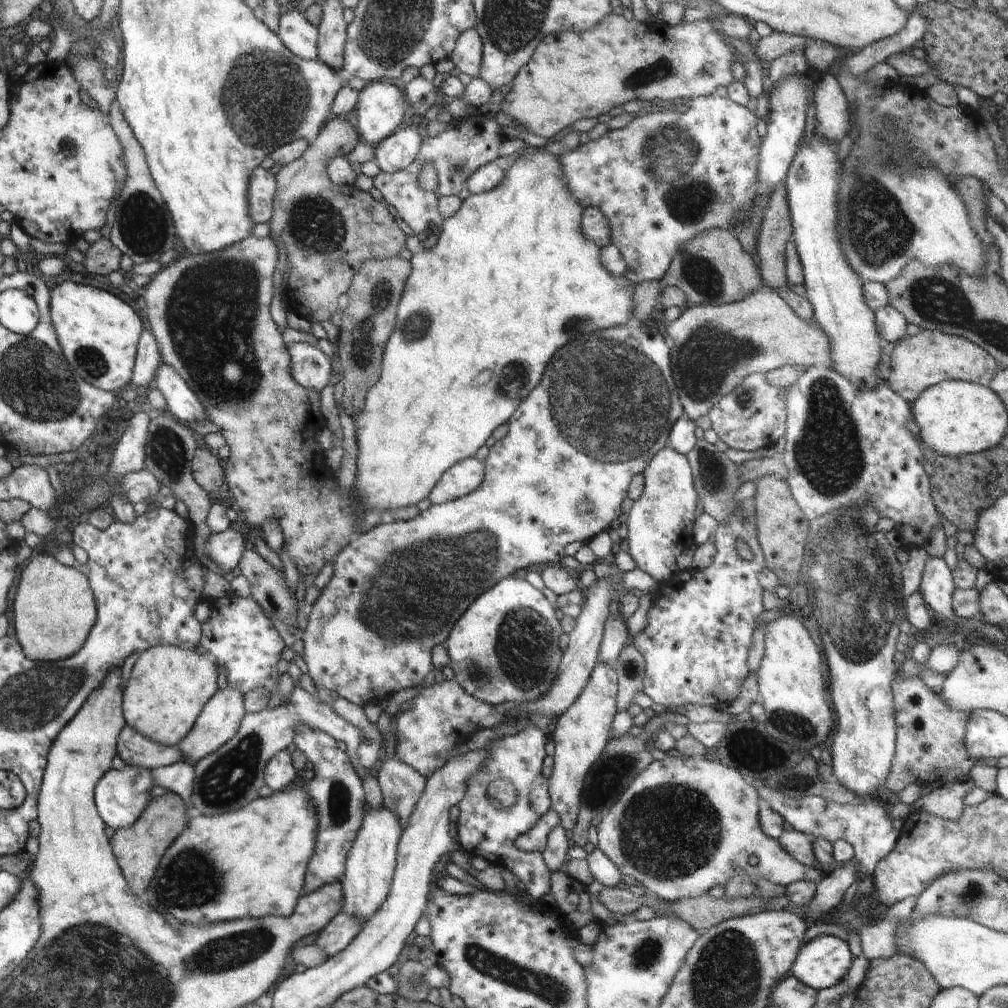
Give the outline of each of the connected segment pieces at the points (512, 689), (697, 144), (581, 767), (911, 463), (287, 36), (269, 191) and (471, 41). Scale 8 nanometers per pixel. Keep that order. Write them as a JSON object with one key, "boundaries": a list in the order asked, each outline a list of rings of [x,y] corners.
{"boundaries":[[[[510,575],[483,592],[476,606],[470,606],[451,630],[444,647],[449,654],[448,666],[454,671],[455,681],[468,694],[493,707],[504,702],[522,704],[539,700],[558,680],[558,664],[563,658],[558,646],[560,634],[560,620],[556,618],[556,612],[544,594],[526,579]]],[[[714,94],[707,97],[696,97],[689,104],[681,106],[677,110],[660,106],[636,117],[624,128],[608,131],[606,135],[599,139],[584,139],[574,152],[560,155],[559,158],[563,163],[568,188],[584,206],[584,209],[598,207],[607,215],[611,223],[611,244],[621,250],[627,264],[627,272],[624,276],[629,285],[634,288],[643,281],[660,280],[666,276],[670,272],[671,262],[674,260],[675,254],[679,253],[679,250],[683,249],[687,242],[695,239],[705,230],[728,229],[731,231],[735,228],[743,209],[749,206],[755,196],[757,178],[759,177],[759,150],[762,148],[762,144],[763,140],[760,140],[760,134],[756,132],[756,116],[746,106],[732,102],[730,97],[720,97],[720,95]]],[[[599,661],[578,700],[556,720],[552,738],[555,746],[554,767],[550,776],[552,808],[559,814],[561,822],[559,825],[567,832],[578,824],[576,816],[579,816],[580,792],[583,792],[582,780],[585,780],[591,766],[599,760],[602,750],[608,746],[610,724],[618,712],[616,675],[614,667]]],[[[807,367],[787,390],[787,432],[782,461],[787,466],[784,480],[796,504],[808,520],[832,513],[840,507],[872,500],[880,518],[894,520],[894,532],[904,544],[924,547],[930,533],[942,521],[931,497],[931,482],[924,471],[923,449],[913,428],[912,403],[896,394],[887,382],[875,389],[850,382],[836,369]]],[[[298,6],[286,7],[279,16],[276,32],[294,55],[312,60],[318,56],[319,31],[300,11]]],[[[262,167],[256,169],[251,174],[251,184],[248,190],[250,216],[254,224],[271,221],[274,210],[274,192],[277,192],[274,174]]],[[[474,28],[467,30],[459,37],[450,60],[454,63],[455,72],[465,72],[468,76],[476,78],[479,76],[482,57],[483,42]]]]}

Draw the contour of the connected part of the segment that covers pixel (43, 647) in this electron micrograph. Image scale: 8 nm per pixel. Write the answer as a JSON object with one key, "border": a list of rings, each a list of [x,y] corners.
{"border":[[[39,549],[29,558],[20,578],[14,599],[14,630],[24,654],[36,662],[74,657],[96,620],[96,602],[86,576]]]}

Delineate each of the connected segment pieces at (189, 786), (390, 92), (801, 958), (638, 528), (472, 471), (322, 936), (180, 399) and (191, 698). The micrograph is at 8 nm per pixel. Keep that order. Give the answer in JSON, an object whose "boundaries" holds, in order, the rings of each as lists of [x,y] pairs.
{"boundaries":[[[[184,761],[173,765],[163,766],[151,770],[156,785],[166,788],[167,791],[176,793],[187,804],[190,810],[189,800],[193,789],[195,770],[192,764]]],[[[380,79],[377,82],[370,81],[358,93],[356,130],[360,138],[366,140],[364,144],[370,144],[375,148],[392,134],[396,134],[396,130],[400,130],[400,126],[404,126],[404,114],[408,114],[408,95],[404,89],[396,86],[396,82],[384,82]]],[[[821,935],[803,944],[790,974],[815,991],[836,986],[848,974],[853,956],[847,941]]],[[[670,446],[659,450],[642,473],[643,493],[623,519],[628,526],[629,554],[636,562],[636,568],[649,574],[656,583],[665,583],[680,572],[676,558],[694,544],[692,528],[699,500],[689,460]]],[[[475,458],[464,459],[460,466],[452,465],[448,474],[442,478],[430,492],[430,502],[433,505],[445,503],[472,493],[484,482],[486,466]]],[[[342,911],[322,930],[313,944],[319,946],[328,957],[333,957],[350,945],[360,932],[362,923],[359,919]]],[[[160,364],[154,375],[154,382],[165,398],[167,410],[172,412],[179,422],[187,424],[201,418],[207,419],[207,412],[195,391],[172,366]]],[[[156,645],[141,653],[130,672],[130,678],[123,690],[123,714],[128,714],[127,725],[146,738],[162,745],[176,747],[194,728],[199,714],[215,696],[216,690],[216,666],[210,660],[196,654],[194,649],[186,650],[176,645]]]]}

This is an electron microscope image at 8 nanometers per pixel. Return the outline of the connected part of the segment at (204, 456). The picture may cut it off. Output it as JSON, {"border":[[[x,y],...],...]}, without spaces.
{"border":[[[199,442],[191,465],[196,482],[210,494],[210,497],[220,498],[225,476],[223,464],[216,452]]]}

